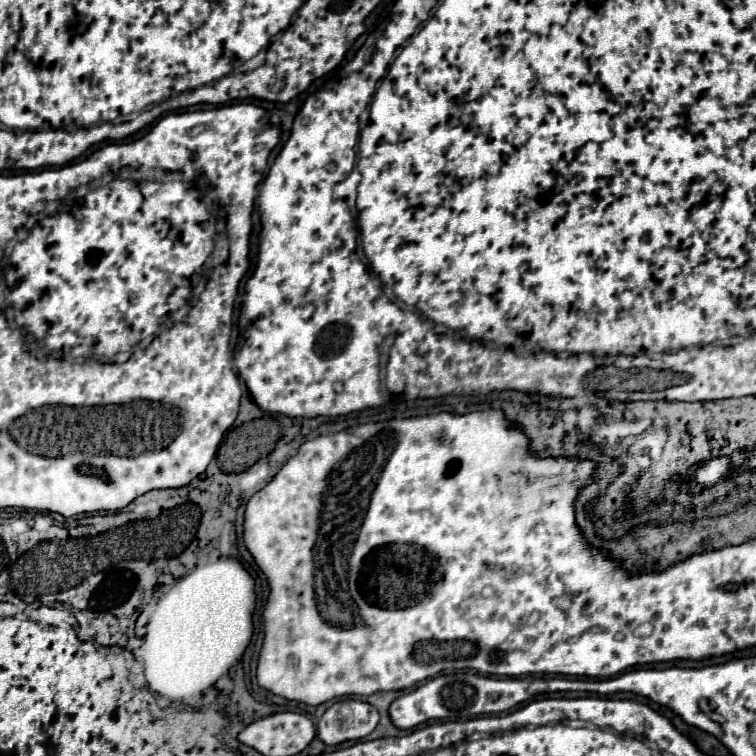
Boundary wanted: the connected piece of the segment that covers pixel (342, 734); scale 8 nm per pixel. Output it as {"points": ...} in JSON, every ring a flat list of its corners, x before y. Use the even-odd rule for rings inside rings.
{"points":[[346,698,333,703,319,719,319,739,333,747,346,741,367,737,379,723,379,713,365,701]]}

